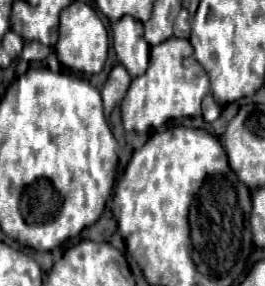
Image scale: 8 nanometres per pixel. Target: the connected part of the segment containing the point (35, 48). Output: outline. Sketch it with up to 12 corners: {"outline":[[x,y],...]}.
{"outline":[[39,42],[23,46],[25,62],[41,62],[53,50]]}

